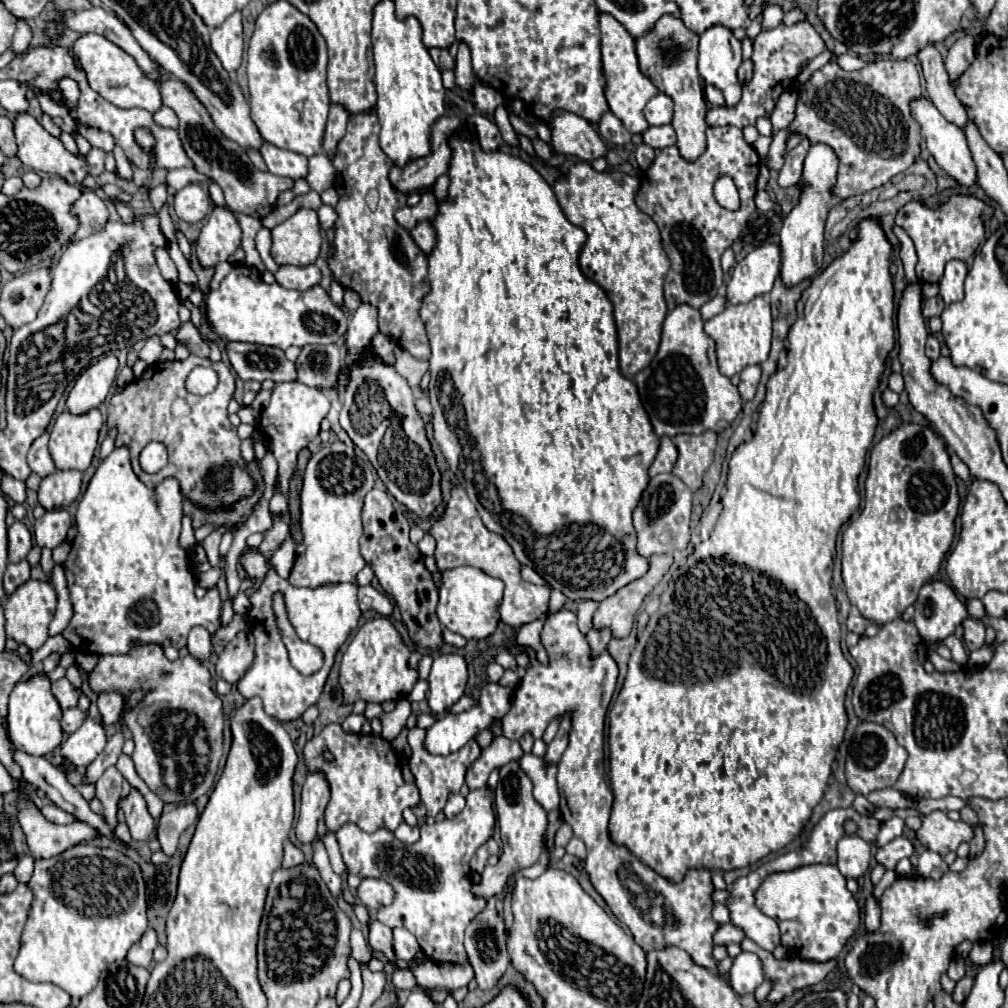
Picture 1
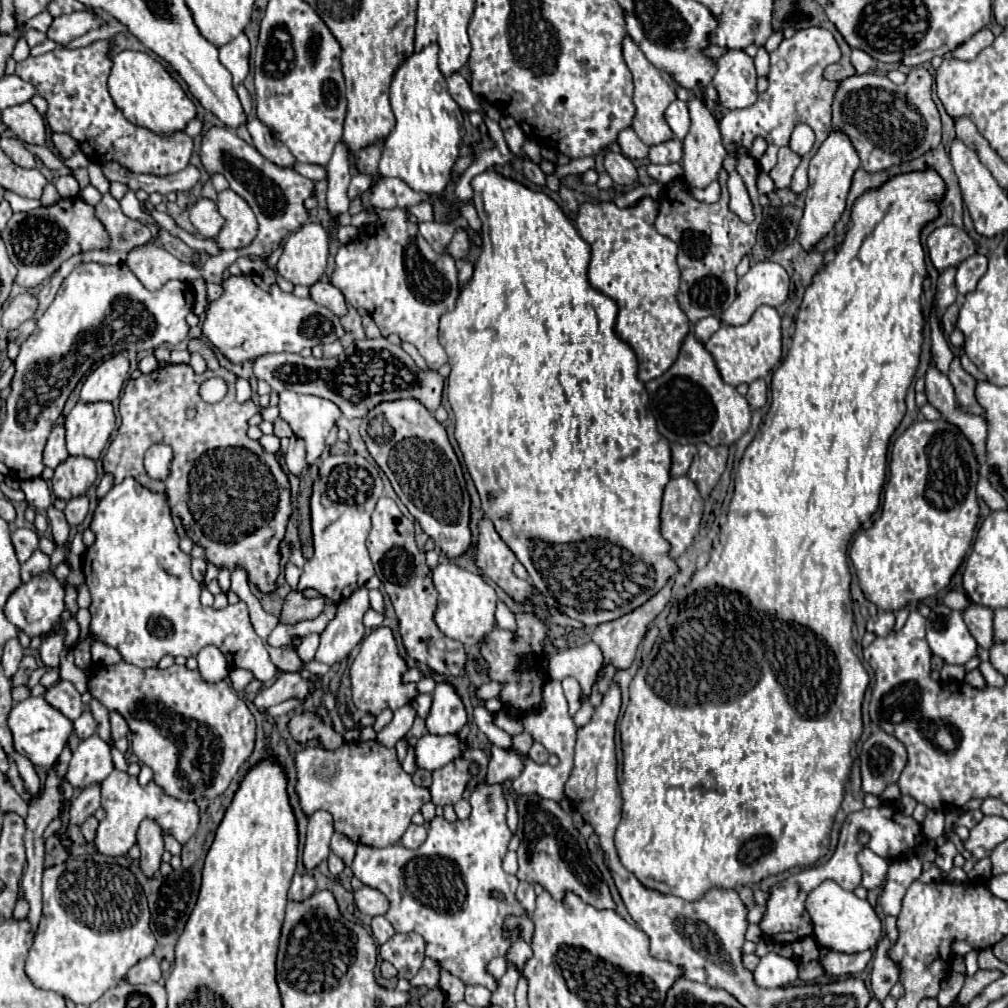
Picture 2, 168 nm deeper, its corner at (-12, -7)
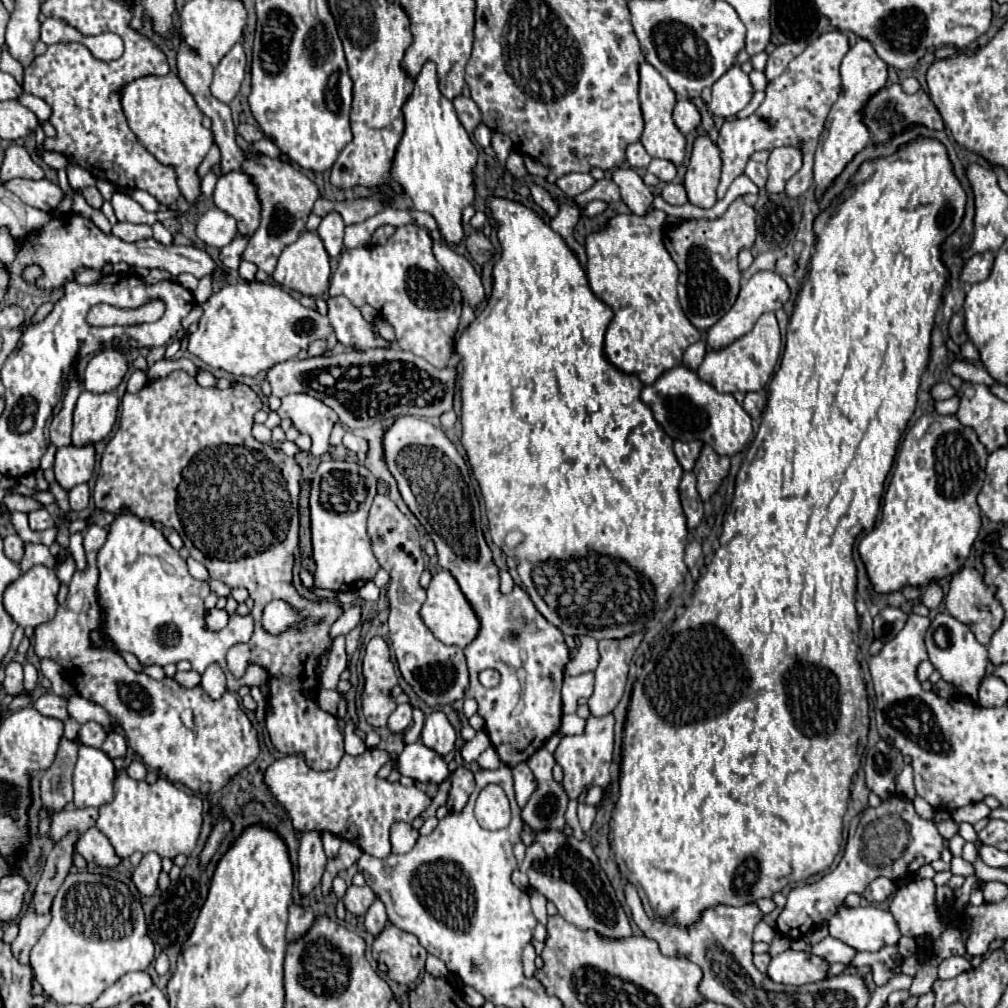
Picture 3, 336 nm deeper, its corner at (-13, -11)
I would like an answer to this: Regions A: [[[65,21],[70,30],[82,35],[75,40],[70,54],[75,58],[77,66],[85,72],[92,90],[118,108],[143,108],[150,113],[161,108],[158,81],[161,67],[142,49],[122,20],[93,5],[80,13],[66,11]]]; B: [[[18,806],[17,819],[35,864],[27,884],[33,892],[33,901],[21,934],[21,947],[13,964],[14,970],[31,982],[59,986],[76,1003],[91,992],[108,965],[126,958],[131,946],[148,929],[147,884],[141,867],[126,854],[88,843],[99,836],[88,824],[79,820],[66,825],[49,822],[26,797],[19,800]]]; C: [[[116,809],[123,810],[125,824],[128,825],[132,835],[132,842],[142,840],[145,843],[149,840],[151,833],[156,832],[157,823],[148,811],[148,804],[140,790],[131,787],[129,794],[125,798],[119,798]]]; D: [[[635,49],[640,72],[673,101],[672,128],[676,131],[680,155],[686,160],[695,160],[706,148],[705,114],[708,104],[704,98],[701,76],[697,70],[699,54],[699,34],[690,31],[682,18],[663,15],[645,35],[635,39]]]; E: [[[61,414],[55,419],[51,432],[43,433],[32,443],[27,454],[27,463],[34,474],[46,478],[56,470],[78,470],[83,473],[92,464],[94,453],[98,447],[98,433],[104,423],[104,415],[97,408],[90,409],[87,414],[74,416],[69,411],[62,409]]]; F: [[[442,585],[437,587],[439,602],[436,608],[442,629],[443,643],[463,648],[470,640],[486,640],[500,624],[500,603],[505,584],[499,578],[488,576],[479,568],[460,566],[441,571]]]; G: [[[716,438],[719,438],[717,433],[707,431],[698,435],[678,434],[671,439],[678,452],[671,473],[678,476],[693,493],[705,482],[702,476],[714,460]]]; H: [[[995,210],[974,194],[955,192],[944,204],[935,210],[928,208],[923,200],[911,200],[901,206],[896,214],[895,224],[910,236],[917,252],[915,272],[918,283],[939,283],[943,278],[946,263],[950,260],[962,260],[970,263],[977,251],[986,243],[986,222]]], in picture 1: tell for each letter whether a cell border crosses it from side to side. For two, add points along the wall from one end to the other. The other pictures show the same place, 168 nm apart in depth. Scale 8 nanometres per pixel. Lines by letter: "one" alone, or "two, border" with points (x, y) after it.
A: two, border (81, 34), (93, 32), (103, 35), (121, 47), (133, 59), (146, 77), (158, 82)
B: two, border (87, 842), (72, 845), (50, 857), (34, 860)
C: one
D: one
E: two, border (48, 432), (47, 448), (56, 469)
F: two, border (443, 628), (445, 627), (459, 633), (467, 640)
G: one
H: one

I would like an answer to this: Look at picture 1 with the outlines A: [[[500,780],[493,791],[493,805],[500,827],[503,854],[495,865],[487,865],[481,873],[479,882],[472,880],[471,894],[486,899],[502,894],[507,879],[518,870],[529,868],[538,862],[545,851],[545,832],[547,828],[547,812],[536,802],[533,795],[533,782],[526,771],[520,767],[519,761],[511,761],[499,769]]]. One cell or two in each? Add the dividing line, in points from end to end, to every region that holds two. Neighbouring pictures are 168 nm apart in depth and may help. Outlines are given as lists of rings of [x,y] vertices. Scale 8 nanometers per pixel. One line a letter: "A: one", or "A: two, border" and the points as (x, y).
A: one

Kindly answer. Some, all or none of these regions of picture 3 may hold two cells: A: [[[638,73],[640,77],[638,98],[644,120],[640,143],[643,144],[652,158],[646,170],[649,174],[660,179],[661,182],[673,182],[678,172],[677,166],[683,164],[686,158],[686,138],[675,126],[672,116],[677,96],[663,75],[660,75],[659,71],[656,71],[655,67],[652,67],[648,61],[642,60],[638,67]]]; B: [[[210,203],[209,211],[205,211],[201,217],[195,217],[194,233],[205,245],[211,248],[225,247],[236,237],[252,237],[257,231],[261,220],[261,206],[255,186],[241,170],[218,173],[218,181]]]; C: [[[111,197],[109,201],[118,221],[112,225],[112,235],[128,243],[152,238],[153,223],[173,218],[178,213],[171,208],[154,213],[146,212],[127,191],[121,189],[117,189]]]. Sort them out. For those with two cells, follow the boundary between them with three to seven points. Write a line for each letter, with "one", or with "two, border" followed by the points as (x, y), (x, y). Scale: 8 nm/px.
A: two, border (652, 158), (667, 158), (676, 166)
B: two, border (211, 205), (213, 204), (220, 208), (234, 219), (238, 236)
C: two, border (118, 222), (128, 221), (136, 224), (144, 223), (150, 226)

